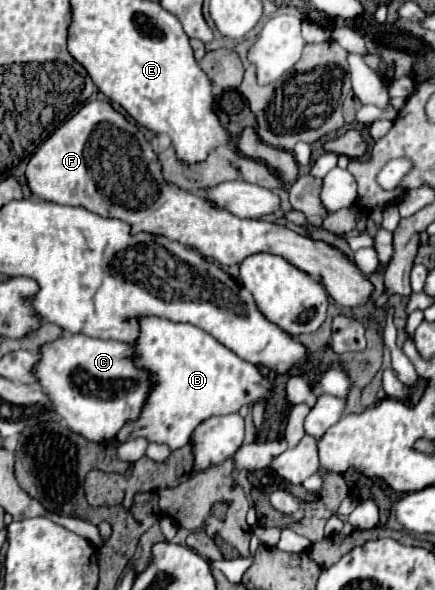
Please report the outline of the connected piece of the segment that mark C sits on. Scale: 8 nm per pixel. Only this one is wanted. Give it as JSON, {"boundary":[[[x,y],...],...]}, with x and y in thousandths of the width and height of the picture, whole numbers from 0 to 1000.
{"boundary":[[[147,564],[138,575],[101,585],[92,602],[92,615],[83,619],[87,646],[110,663],[129,700],[189,741],[221,751],[253,751],[267,744],[285,717],[313,714],[326,703],[326,686],[336,683],[336,673],[345,673],[345,632],[336,632],[336,625],[317,625],[308,615],[308,585]]]}

